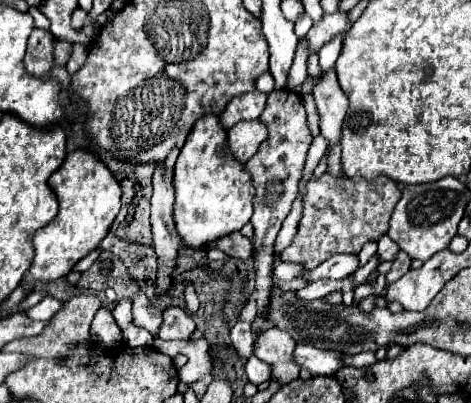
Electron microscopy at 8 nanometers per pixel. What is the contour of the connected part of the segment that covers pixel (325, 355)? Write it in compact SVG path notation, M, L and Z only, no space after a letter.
M298 343L294 349L294 361L302 369L308 369L312 377L334 375L338 369L342 369L344 357L346 357L344 353L338 353L332 349L318 349L306 343Z

